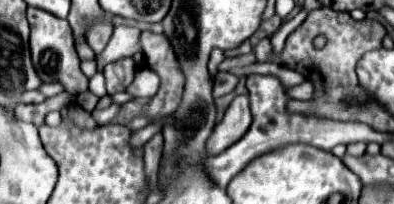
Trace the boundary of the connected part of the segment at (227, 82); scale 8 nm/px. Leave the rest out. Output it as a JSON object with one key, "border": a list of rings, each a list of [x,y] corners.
{"border":[[[218,72],[214,77],[214,99],[217,99],[231,92],[236,87],[238,81],[238,76],[235,76],[229,72]]]}

